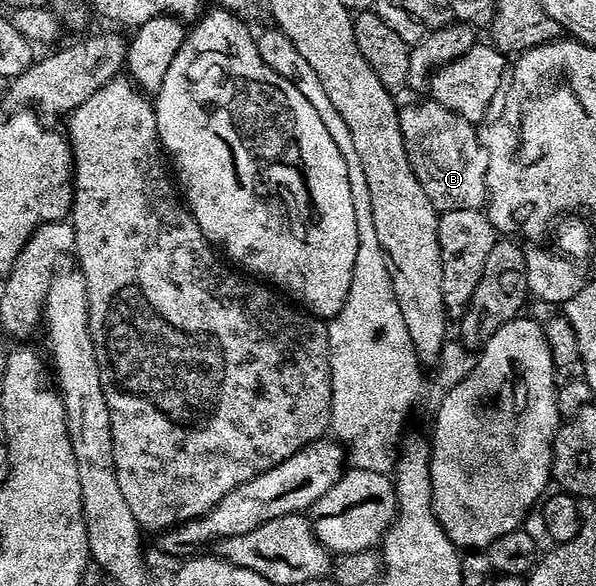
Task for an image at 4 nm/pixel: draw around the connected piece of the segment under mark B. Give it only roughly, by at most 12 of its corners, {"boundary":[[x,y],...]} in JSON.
{"boundary":[[402,105],[411,168],[438,212],[486,205],[474,123]]}

